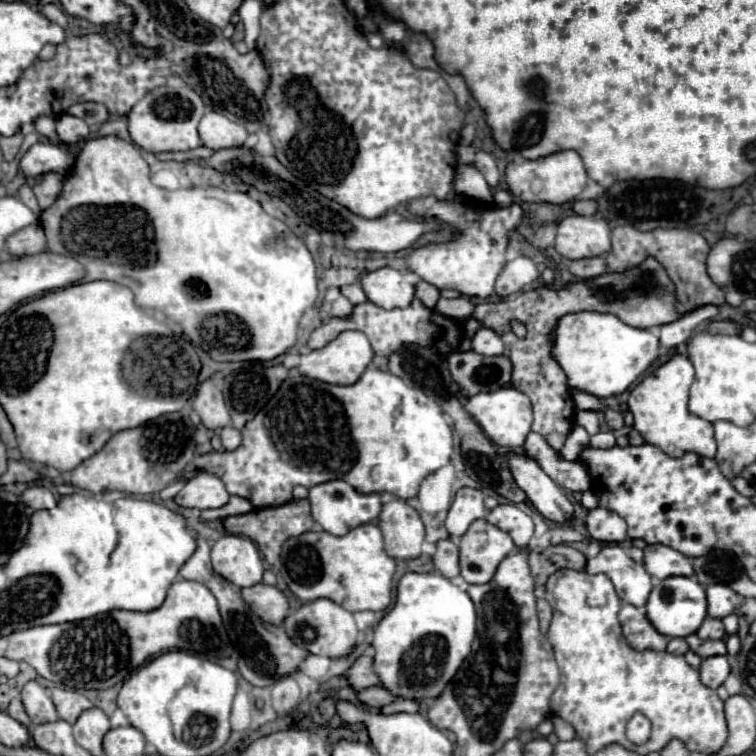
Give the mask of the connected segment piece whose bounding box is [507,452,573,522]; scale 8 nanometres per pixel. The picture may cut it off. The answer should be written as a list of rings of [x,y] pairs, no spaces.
[[[509,452],[507,462],[519,488],[545,518],[553,522],[565,522],[573,516],[573,504],[533,458]]]

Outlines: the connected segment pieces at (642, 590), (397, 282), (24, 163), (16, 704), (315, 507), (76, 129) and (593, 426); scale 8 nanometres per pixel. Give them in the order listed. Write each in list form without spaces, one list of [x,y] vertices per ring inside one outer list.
[[[607,544],[595,558],[589,558],[587,572],[607,574],[623,604],[633,604],[637,608],[647,604],[653,590],[651,576],[643,564],[631,560],[631,556],[619,544]]]
[[[379,268],[361,278],[369,302],[381,308],[407,308],[415,298],[415,284],[393,268]]]
[[[43,142],[43,144],[35,144],[27,150],[27,154],[21,160],[21,172],[27,178],[35,178],[45,172],[67,174],[71,170],[73,162],[75,162],[75,158],[71,154],[67,154],[65,150],[61,150],[59,146]]]
[[[15,698],[15,700],[11,700],[11,704],[9,704],[9,710],[7,710],[15,720],[19,720],[19,722],[23,722],[23,724],[31,724],[31,720],[29,720],[29,716],[27,716],[27,712],[25,712],[25,708],[23,708],[23,702],[19,700],[19,698]]]
[[[331,480],[325,484],[313,486],[309,490],[309,502],[311,502],[311,516],[315,518],[315,522],[319,522],[323,530],[333,536],[343,536],[361,524],[369,524],[377,520],[381,512],[379,494],[361,494],[343,480]]]
[[[63,114],[55,120],[57,124],[57,134],[63,142],[67,144],[77,144],[77,142],[85,142],[89,138],[89,126],[85,120],[81,118],[75,118],[75,116],[69,116],[69,114]]]
[[[577,410],[575,412],[577,424],[587,428],[589,434],[597,434],[600,431],[600,423],[596,412],[590,410]]]

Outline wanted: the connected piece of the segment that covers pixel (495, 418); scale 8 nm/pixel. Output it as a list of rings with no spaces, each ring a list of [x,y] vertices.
[[[499,388],[497,392],[487,392],[487,394],[475,394],[469,398],[465,410],[477,420],[477,424],[483,428],[483,432],[503,448],[521,448],[525,444],[527,434],[531,432],[533,424],[533,412],[531,412],[531,402],[529,398],[515,390],[515,388]]]

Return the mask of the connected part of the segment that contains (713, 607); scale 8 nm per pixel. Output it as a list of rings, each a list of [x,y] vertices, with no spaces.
[[[711,584],[707,586],[707,614],[711,618],[725,618],[737,606],[737,594],[729,586]]]

